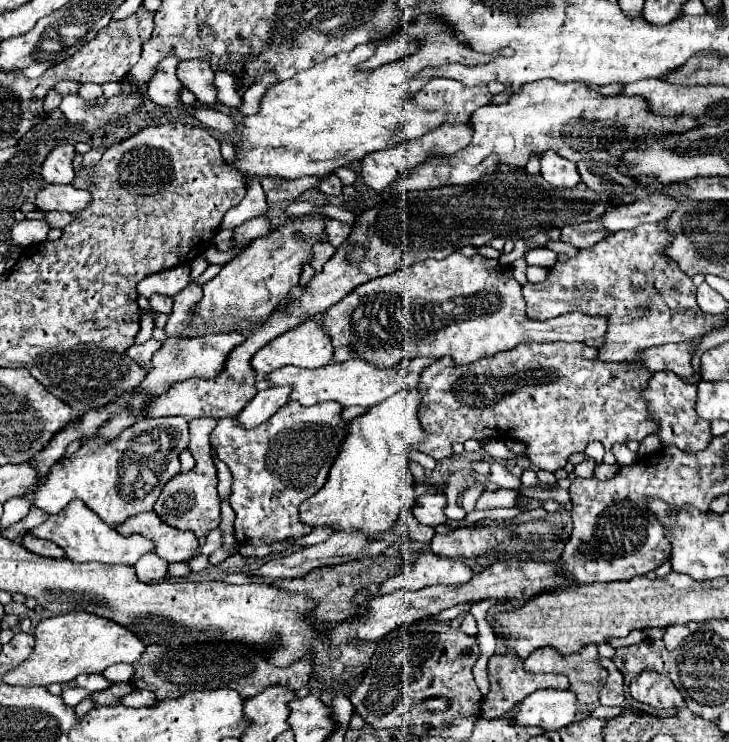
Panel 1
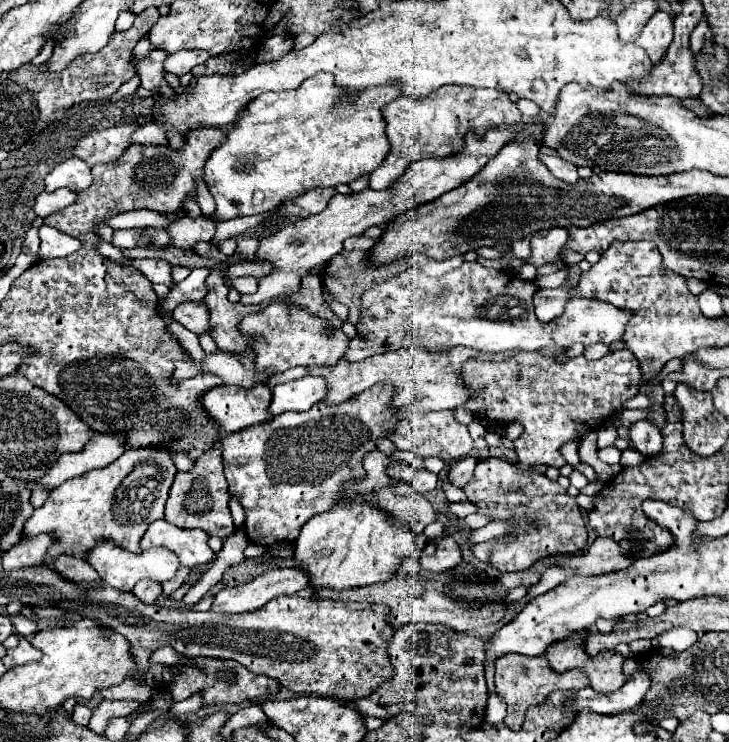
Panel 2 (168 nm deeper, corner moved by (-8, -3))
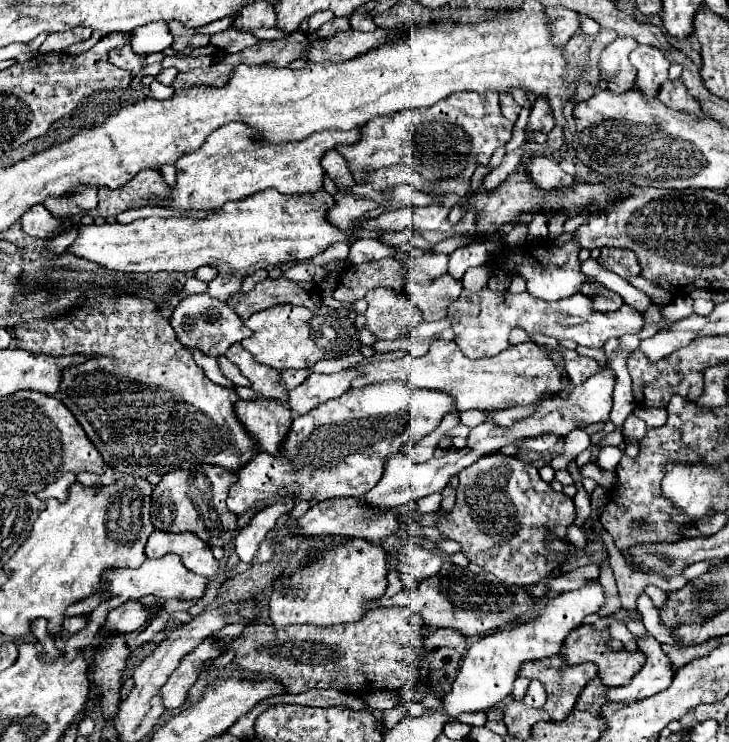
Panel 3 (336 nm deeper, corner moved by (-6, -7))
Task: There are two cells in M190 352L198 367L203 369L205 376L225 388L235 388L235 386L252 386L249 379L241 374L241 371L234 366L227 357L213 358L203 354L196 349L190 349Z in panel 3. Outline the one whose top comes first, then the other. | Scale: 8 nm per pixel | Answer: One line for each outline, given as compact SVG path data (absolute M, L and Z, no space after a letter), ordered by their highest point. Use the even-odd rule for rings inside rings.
M190 349L190 352L195 363L197 363L198 367L203 369L205 376L207 376L211 382L215 382L215 384L219 384L219 386L223 386L225 388L235 388L236 384L223 375L216 358L207 356L196 349Z
M217 357L216 360L219 362L219 367L223 375L225 375L231 382L235 383L237 386L252 386L249 379L241 374L241 371L234 366L233 363L227 357Z

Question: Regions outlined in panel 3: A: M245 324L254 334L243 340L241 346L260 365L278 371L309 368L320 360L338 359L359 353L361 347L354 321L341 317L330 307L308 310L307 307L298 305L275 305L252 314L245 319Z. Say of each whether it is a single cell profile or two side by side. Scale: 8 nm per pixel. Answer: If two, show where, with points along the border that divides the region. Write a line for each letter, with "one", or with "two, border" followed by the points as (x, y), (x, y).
A: one

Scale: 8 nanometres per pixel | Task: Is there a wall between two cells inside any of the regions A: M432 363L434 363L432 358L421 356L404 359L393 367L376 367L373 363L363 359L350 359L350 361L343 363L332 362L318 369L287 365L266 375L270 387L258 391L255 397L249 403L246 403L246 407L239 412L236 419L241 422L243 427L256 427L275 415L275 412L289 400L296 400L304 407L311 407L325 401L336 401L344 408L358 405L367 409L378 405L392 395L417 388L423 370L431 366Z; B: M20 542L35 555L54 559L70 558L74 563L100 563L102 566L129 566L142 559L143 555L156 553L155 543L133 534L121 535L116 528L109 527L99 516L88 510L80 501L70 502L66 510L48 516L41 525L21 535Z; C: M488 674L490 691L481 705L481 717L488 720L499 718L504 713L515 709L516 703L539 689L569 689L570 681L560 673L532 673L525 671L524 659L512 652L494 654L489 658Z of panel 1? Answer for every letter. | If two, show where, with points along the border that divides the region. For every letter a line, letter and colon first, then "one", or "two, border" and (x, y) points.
A: two, border (270, 386), (288, 384), (292, 389), (289, 395), (290, 399)
B: two, border (30, 532), (33, 537), (54, 542), (67, 557)
C: one

